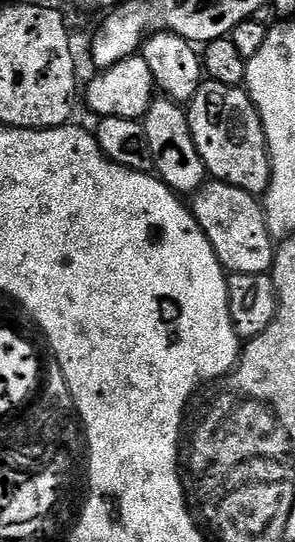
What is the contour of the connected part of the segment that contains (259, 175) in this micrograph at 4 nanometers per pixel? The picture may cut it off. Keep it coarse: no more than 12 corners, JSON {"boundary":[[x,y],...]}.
{"boundary":[[203,81],[188,103],[211,179],[255,196],[270,187],[258,109]]}

